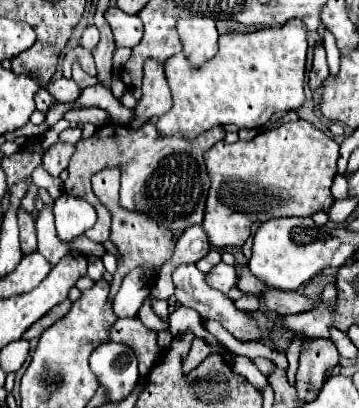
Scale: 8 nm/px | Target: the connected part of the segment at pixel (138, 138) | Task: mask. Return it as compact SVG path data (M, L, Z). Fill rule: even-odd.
M110 122L100 126L92 138L80 140L76 144L76 152L68 166L70 176L64 182L64 190L78 192L78 196L84 198L88 204L92 204L98 214L96 224L90 230L86 230L86 236L90 240L108 240L110 236L110 222L112 222L110 212L94 196L90 188L90 178L94 172L116 166L122 168L120 204L124 208L142 210L150 214L156 222L166 220L166 228L172 230L174 236L180 236L180 232L184 232L192 224L200 224L210 188L210 178L204 166L204 152L212 148L216 142L224 140L224 136L226 130L222 126L206 130L204 134L200 134L200 138L188 140L180 138L180 134L164 138L162 134L158 134L152 122L146 122L140 130L130 130L128 126Z

